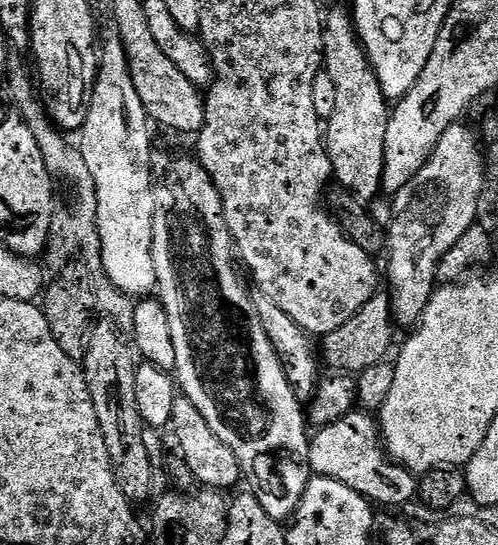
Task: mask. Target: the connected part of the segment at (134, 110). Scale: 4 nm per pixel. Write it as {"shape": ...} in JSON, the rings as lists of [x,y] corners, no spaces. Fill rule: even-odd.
{"shape":[[[109,29],[105,44],[99,47],[97,78],[93,80],[93,92],[89,98],[87,121],[79,132],[79,148],[87,166],[91,169],[92,180],[97,186],[97,231],[101,242],[102,267],[107,277],[123,294],[130,297],[149,297],[154,294],[155,257],[153,256],[153,217],[155,197],[153,196],[153,153],[155,144],[149,136],[151,120],[135,93],[135,81],[131,81],[131,69],[127,65],[125,50],[116,30]]]}

